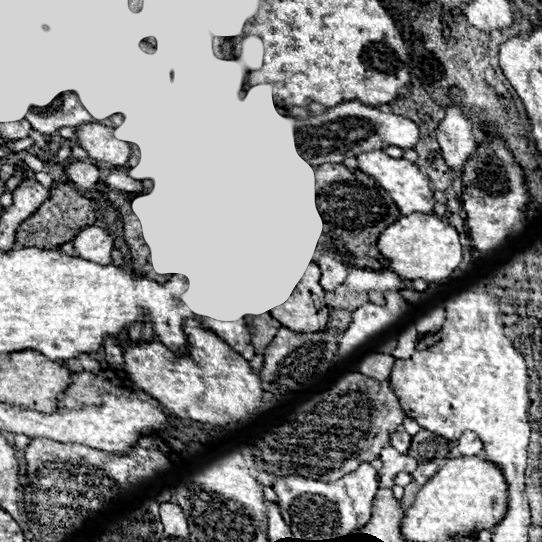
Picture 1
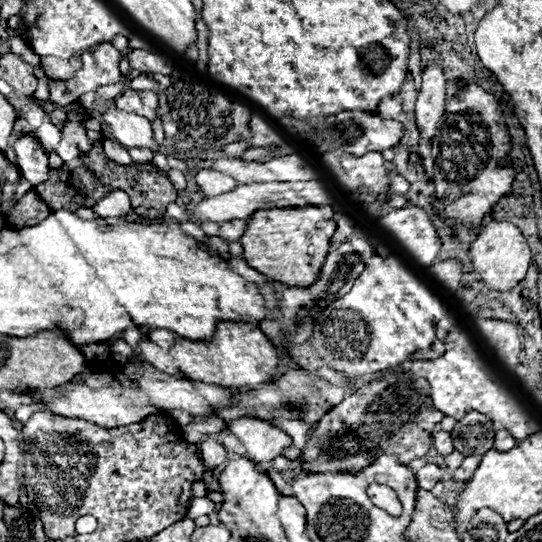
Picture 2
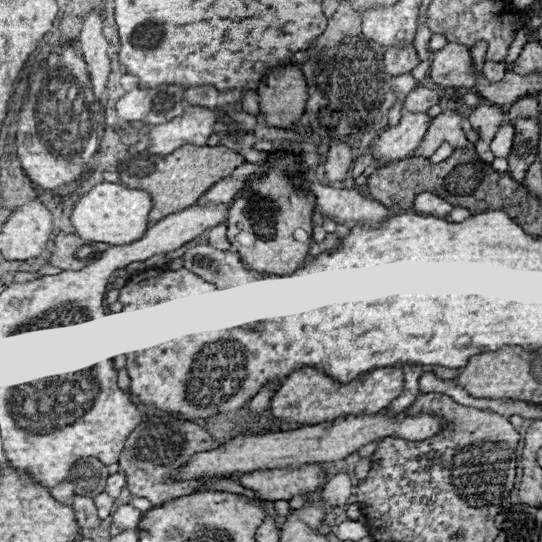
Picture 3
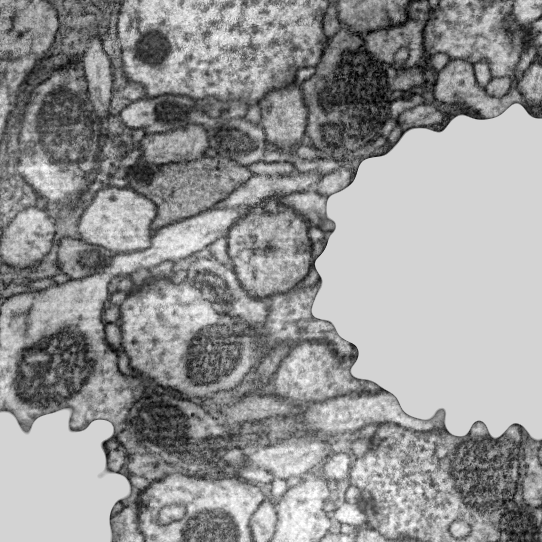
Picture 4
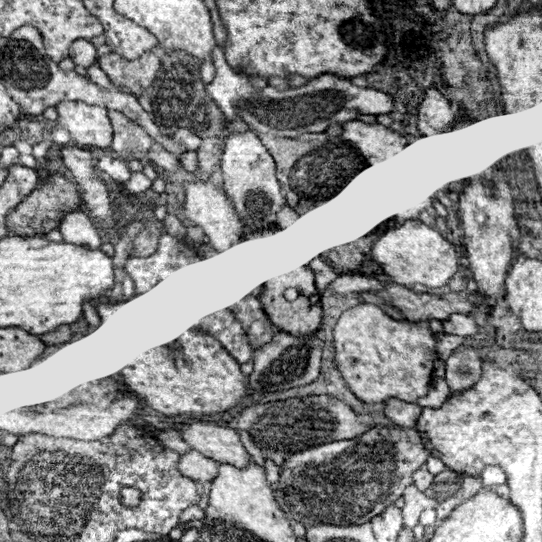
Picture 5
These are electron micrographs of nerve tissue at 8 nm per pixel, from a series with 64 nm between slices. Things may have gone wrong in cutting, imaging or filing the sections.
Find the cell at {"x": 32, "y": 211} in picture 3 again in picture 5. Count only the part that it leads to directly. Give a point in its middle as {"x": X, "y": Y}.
{"x": 530, "y": 294}

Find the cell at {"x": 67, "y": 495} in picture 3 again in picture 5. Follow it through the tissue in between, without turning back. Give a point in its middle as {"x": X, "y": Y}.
{"x": 492, "y": 476}

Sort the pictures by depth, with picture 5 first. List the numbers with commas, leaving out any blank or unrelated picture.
5, 1, 2, 4, 3

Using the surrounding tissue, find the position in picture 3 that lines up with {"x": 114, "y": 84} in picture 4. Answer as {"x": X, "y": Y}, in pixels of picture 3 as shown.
{"x": 113, "y": 73}

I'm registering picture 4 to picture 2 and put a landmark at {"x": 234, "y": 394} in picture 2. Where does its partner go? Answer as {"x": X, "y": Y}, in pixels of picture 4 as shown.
{"x": 320, "y": 408}

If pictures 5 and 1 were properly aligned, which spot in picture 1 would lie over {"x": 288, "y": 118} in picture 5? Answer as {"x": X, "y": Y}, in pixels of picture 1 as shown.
{"x": 305, "y": 145}

